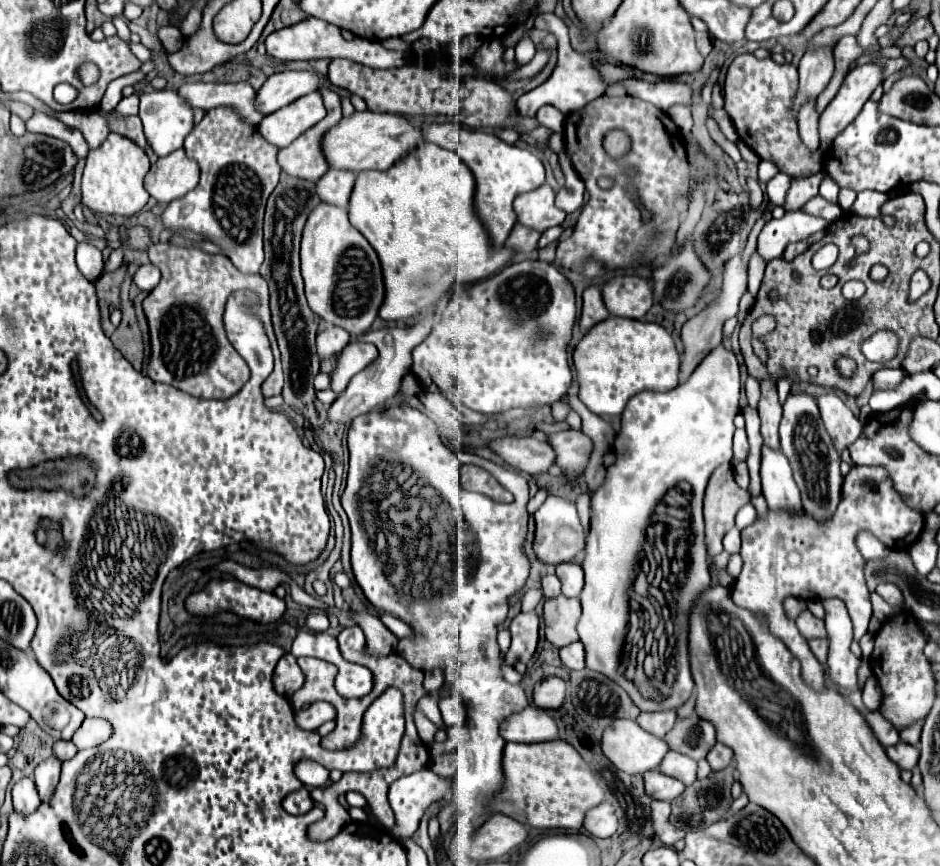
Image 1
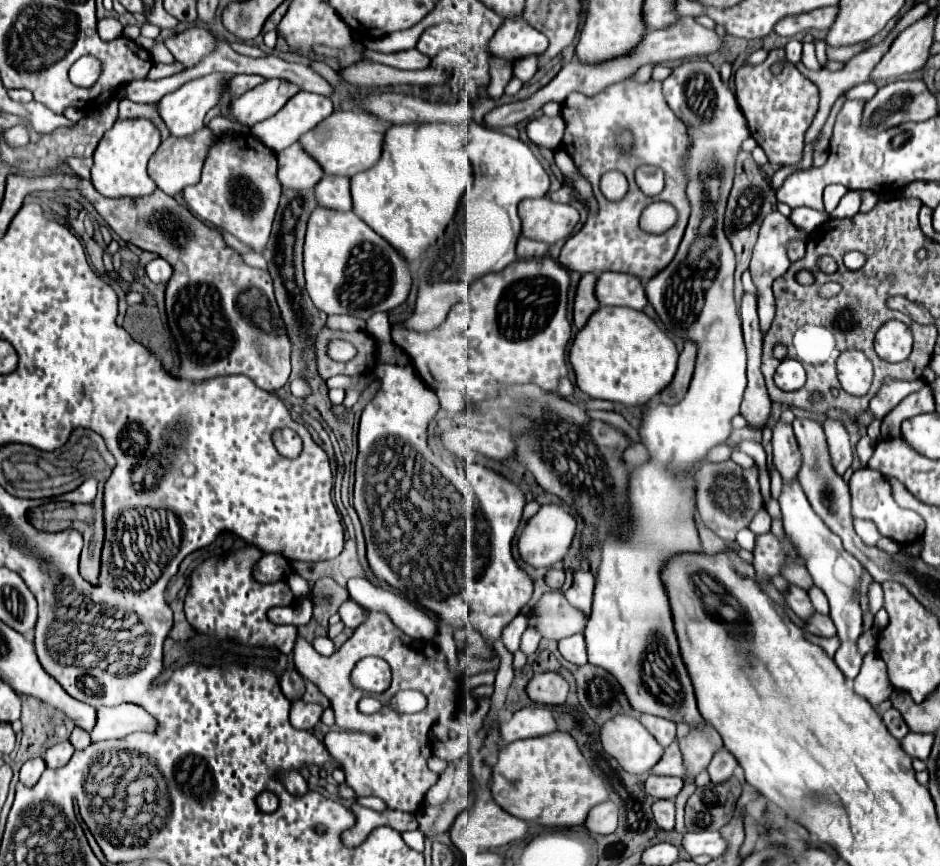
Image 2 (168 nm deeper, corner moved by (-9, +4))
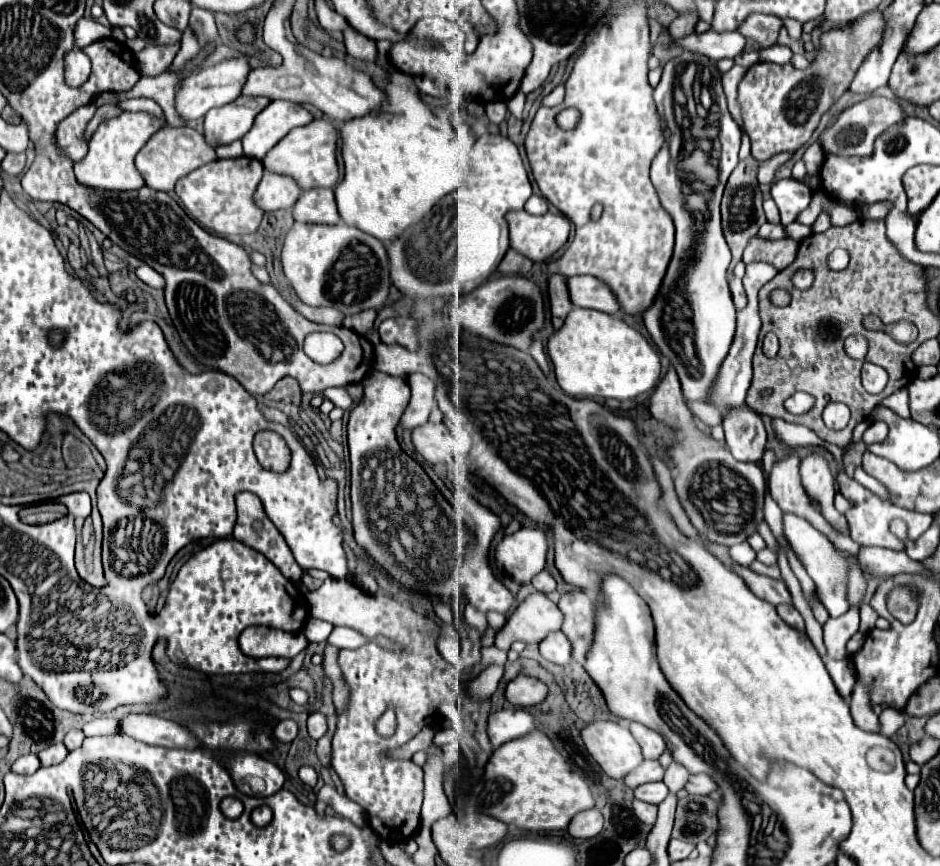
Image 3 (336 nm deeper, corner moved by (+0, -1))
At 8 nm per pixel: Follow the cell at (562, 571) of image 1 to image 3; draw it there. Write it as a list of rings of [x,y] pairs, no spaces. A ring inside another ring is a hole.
[[[573,590],[561,596],[559,610],[563,614],[563,634],[573,646],[573,660],[583,664],[593,642],[595,602],[583,590]]]

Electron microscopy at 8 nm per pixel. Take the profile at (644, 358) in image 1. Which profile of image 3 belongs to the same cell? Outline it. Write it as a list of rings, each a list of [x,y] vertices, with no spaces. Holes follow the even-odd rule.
[[[573,308],[565,324],[555,330],[547,340],[547,354],[553,362],[557,384],[573,398],[615,398],[615,400],[631,400],[643,392],[649,392],[657,386],[661,376],[661,362],[657,350],[631,326],[627,326],[619,316],[609,316],[599,310]]]

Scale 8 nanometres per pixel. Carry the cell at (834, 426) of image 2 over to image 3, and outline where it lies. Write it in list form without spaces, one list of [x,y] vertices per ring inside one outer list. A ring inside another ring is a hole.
[[[813,454],[805,460],[801,460],[799,474],[801,474],[801,484],[805,486],[805,492],[809,494],[809,498],[813,502],[817,502],[817,506],[821,508],[821,514],[825,516],[825,520],[833,528],[843,530],[847,534],[849,532],[847,520],[833,508],[835,476],[831,474],[825,458],[819,456],[819,454]]]

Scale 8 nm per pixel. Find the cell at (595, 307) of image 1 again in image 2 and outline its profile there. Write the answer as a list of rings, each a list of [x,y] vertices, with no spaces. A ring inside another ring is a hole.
[[[586,273],[580,279],[576,301],[574,301],[574,325],[578,329],[582,329],[588,323],[590,315],[600,307],[598,299],[596,299],[596,293],[594,293],[596,281],[598,281],[598,277],[594,273]]]

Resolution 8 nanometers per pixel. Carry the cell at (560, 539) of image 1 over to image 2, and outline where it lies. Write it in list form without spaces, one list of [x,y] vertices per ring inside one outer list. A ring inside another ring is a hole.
[[[542,505],[540,511],[528,521],[528,525],[524,527],[520,539],[518,539],[518,551],[522,555],[522,559],[532,565],[532,567],[552,567],[554,563],[562,561],[566,557],[566,553],[570,551],[572,539],[576,535],[576,515],[562,507],[562,505]]]

